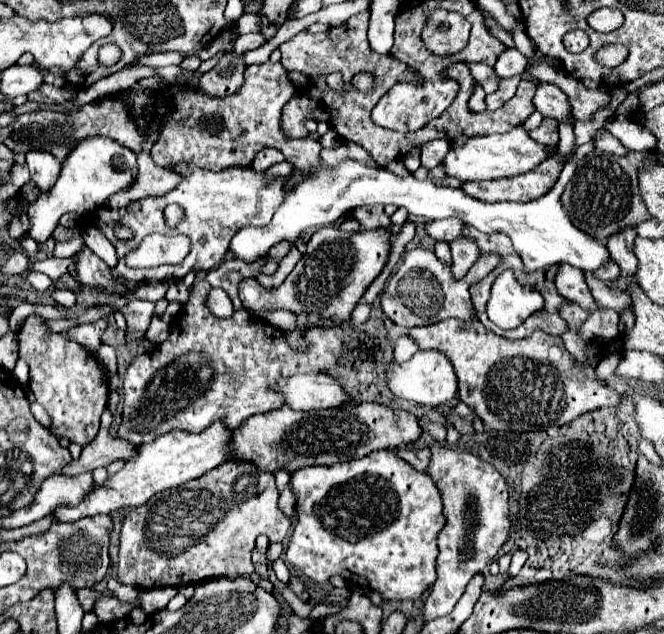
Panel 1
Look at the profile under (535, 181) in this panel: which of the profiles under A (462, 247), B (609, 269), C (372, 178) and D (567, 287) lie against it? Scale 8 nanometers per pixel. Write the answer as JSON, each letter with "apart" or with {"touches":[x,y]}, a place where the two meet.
{"A":"apart","B":"apart","C":{"touches":[512,200]},"D":"apart"}

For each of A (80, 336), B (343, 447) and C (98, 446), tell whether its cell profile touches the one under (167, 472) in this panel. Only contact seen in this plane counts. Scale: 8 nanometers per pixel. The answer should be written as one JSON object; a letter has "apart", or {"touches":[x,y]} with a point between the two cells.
{"A":"apart","B":{"touches":[231,444]},"C":{"touches":[133,455]}}

